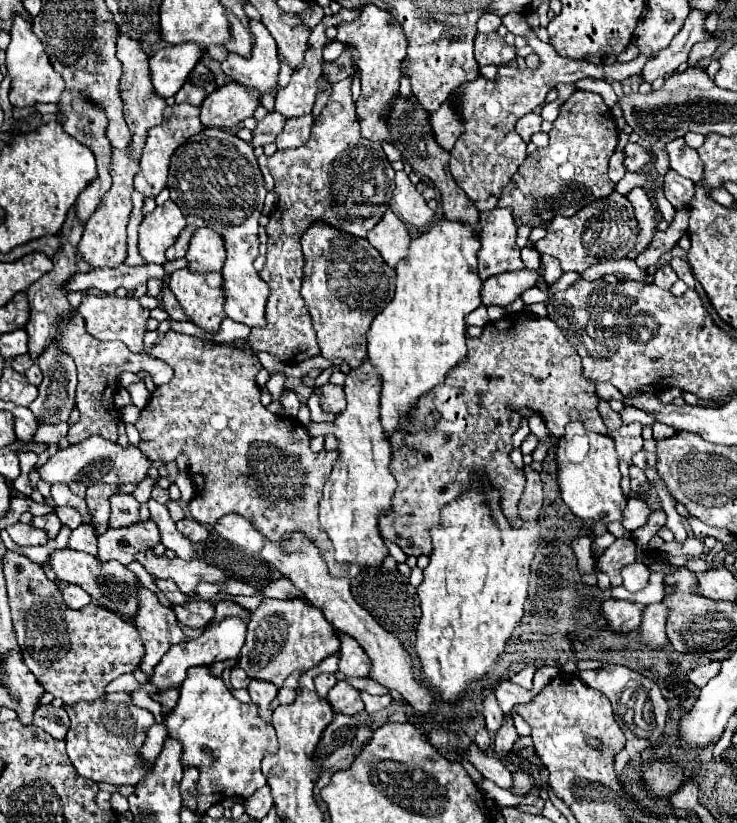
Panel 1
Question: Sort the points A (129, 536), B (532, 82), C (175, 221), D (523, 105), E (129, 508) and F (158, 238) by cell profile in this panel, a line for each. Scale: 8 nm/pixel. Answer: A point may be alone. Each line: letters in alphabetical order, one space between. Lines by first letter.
A
B D
C F
E

